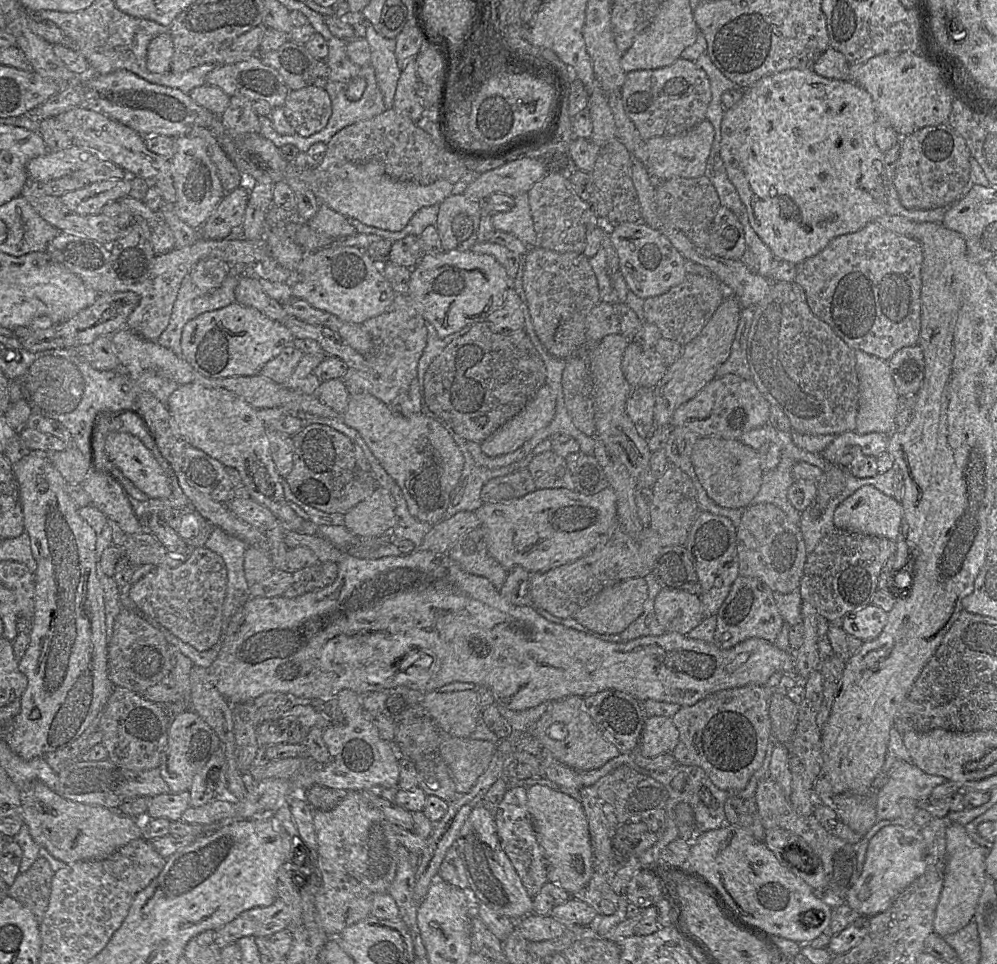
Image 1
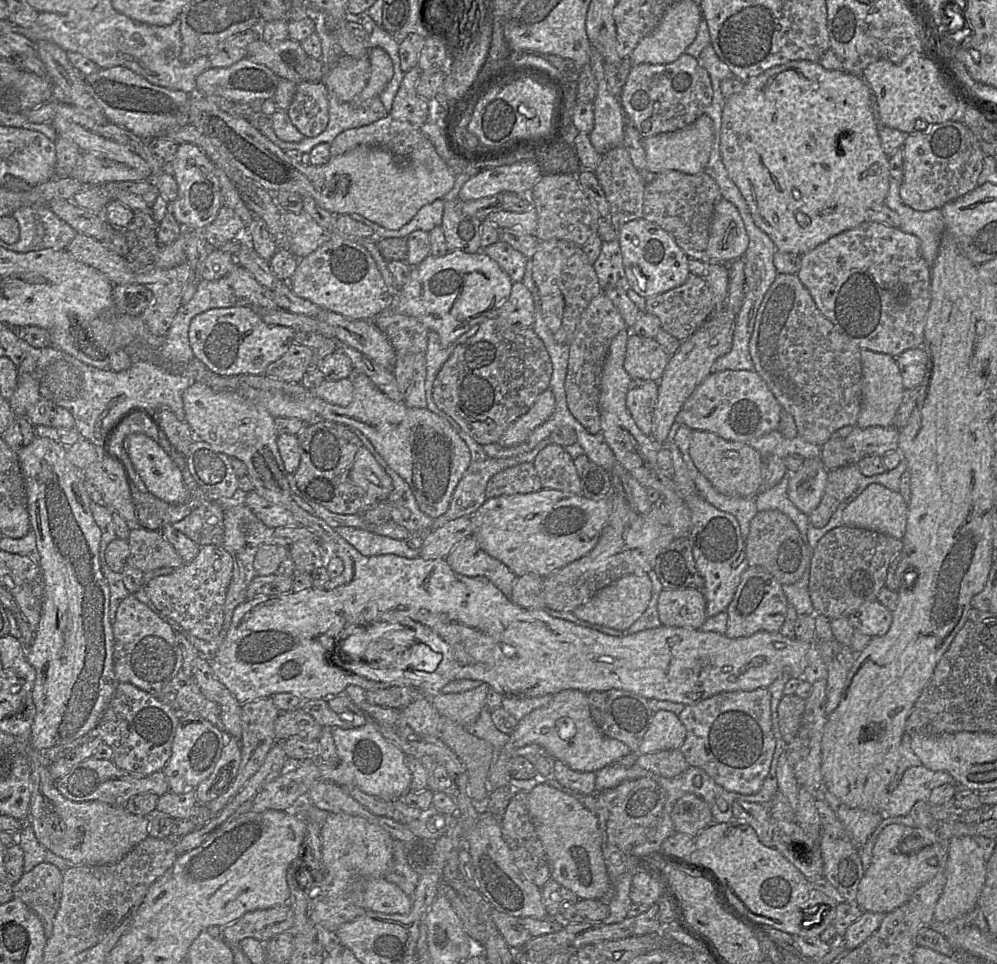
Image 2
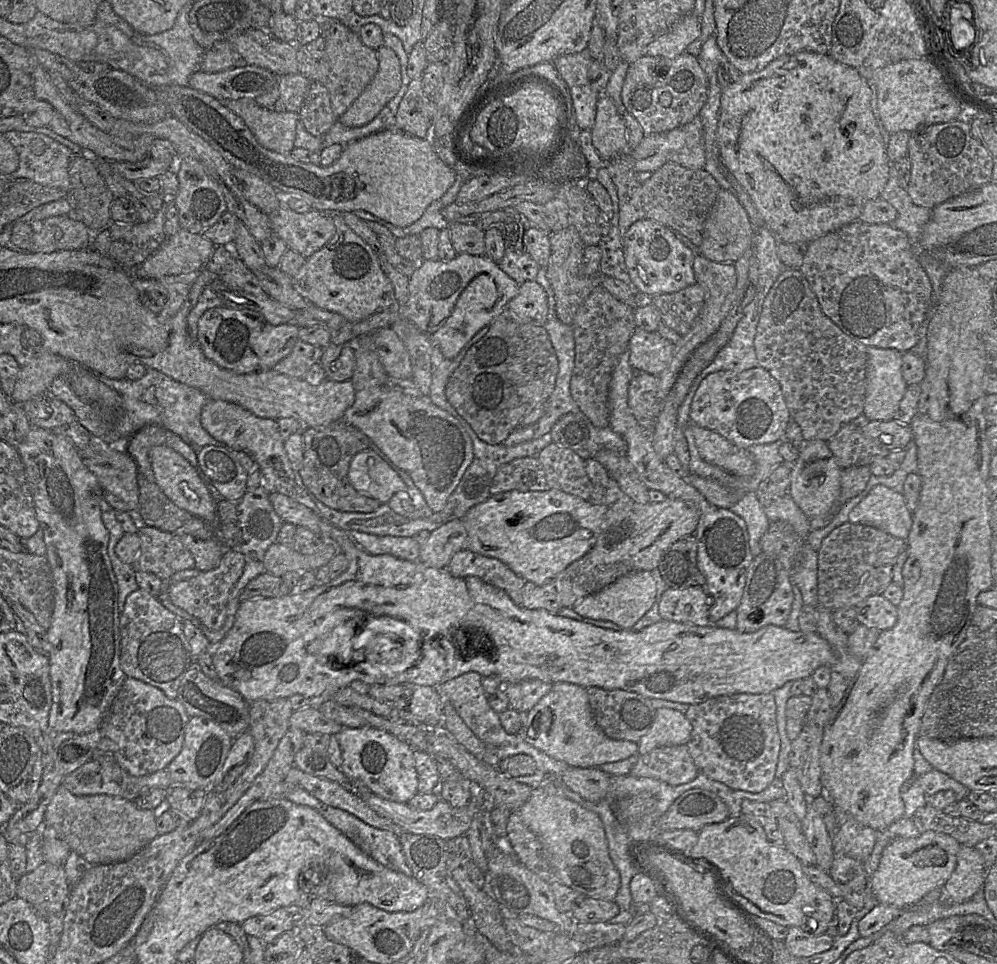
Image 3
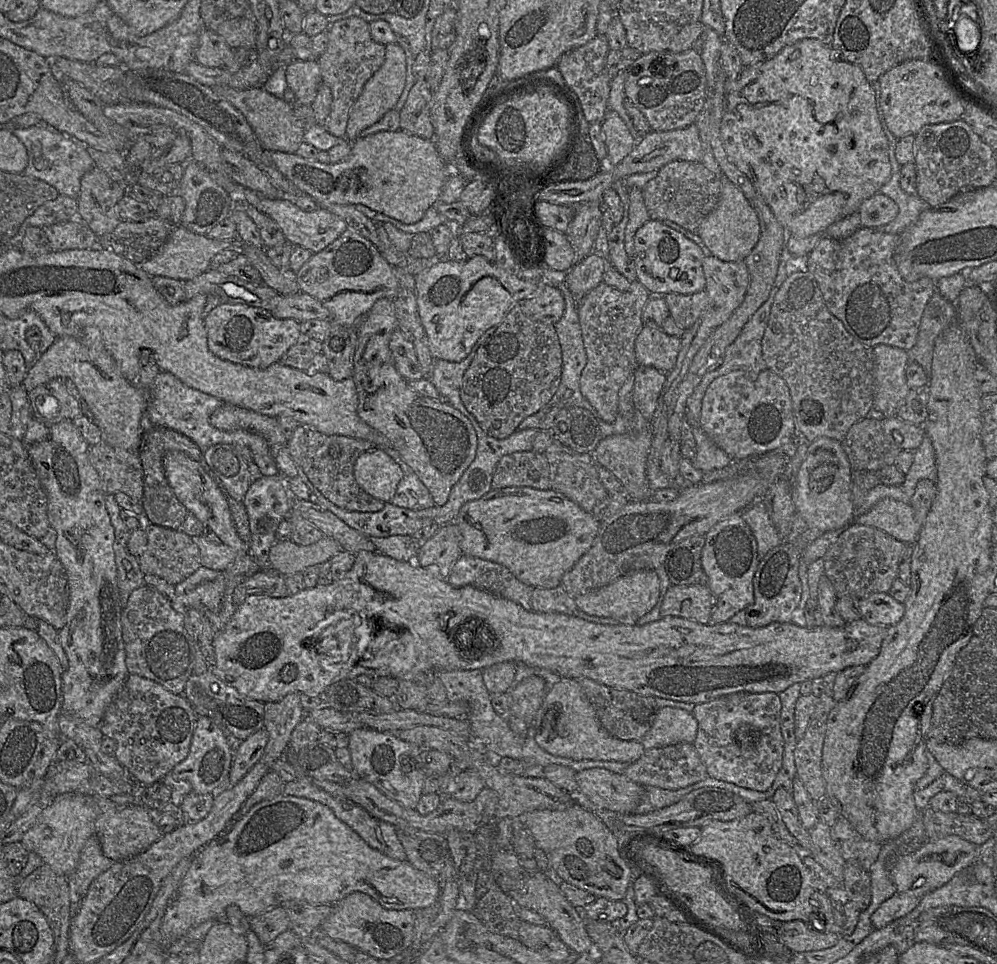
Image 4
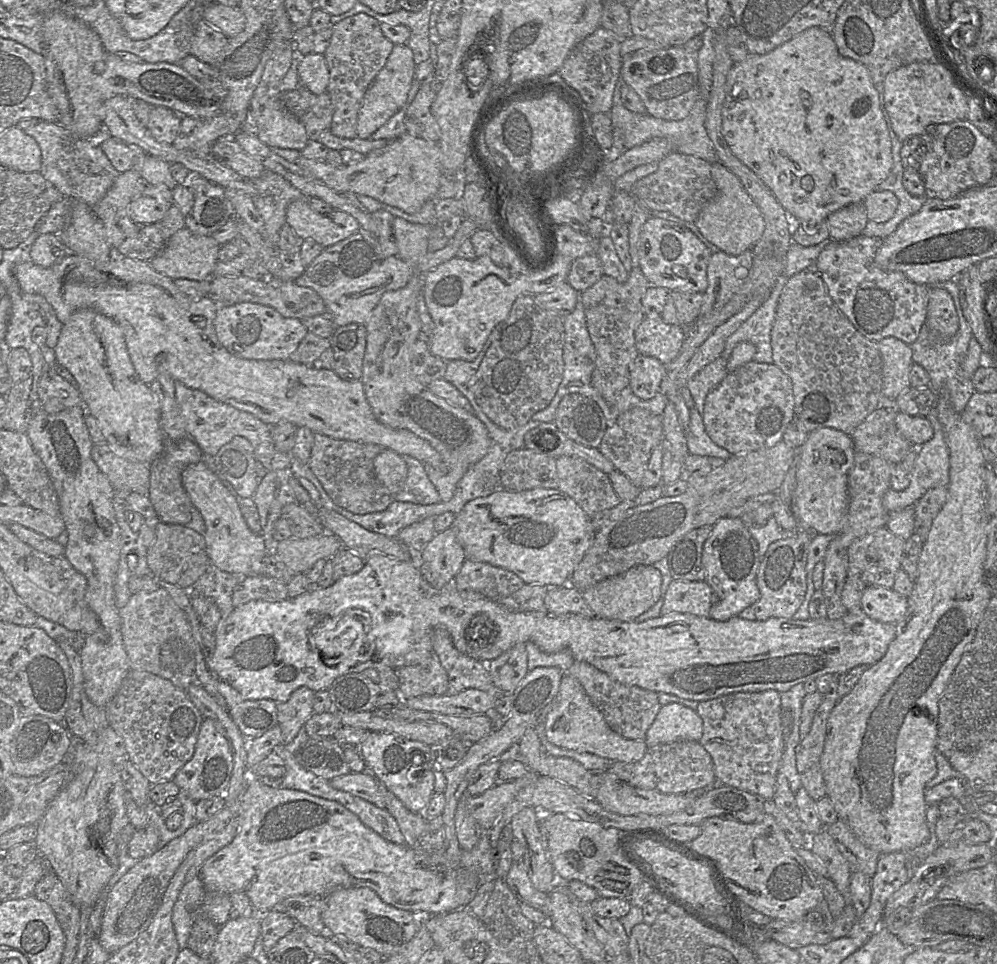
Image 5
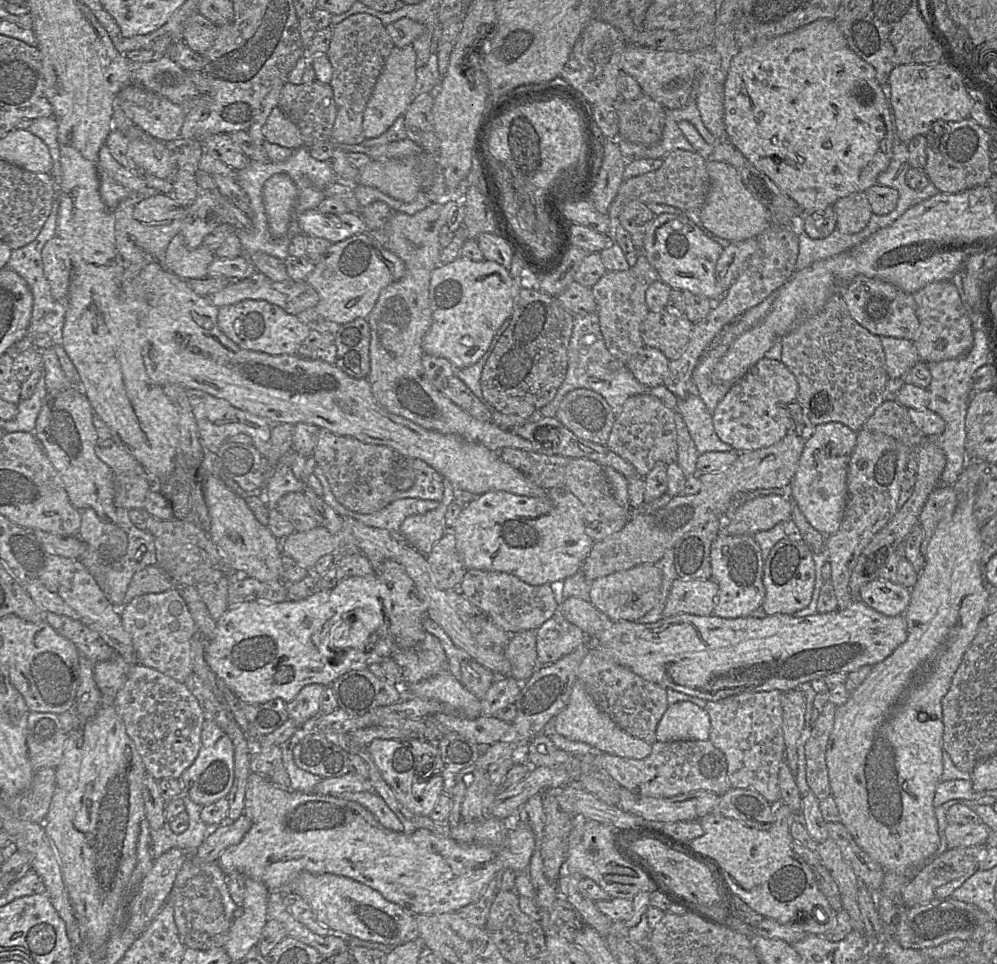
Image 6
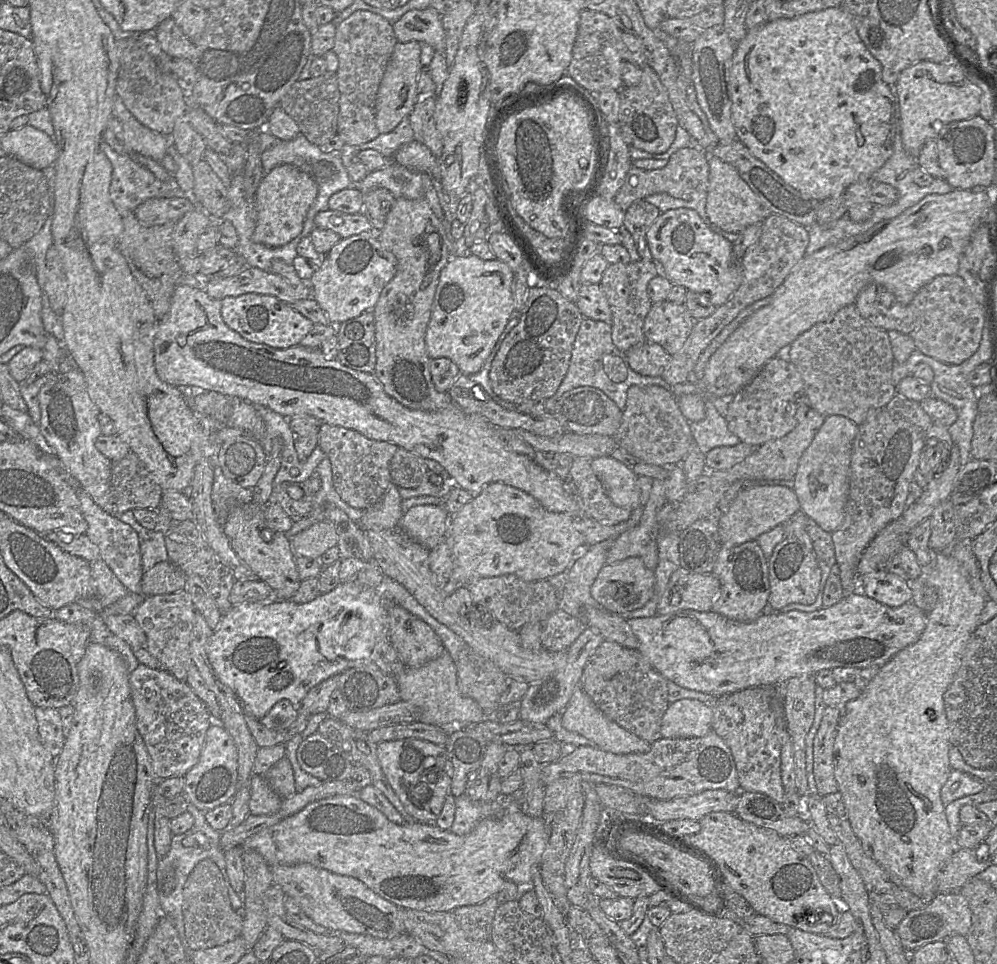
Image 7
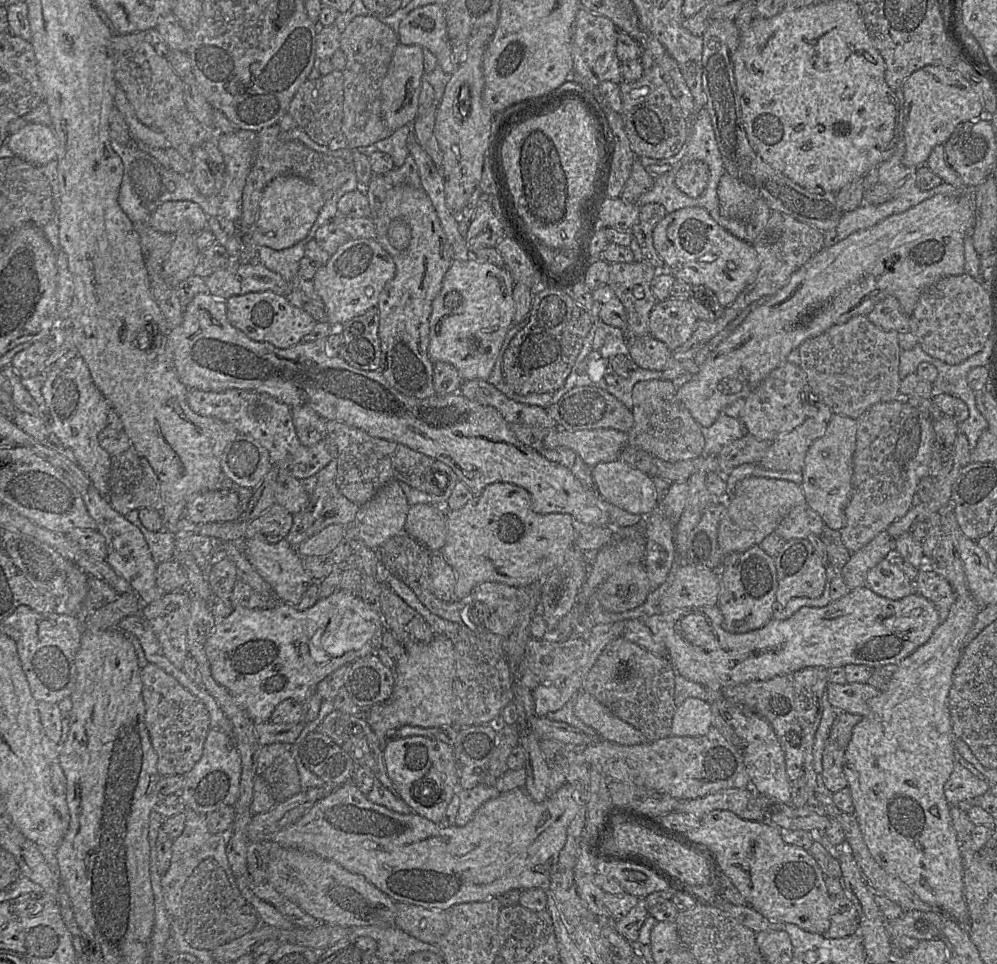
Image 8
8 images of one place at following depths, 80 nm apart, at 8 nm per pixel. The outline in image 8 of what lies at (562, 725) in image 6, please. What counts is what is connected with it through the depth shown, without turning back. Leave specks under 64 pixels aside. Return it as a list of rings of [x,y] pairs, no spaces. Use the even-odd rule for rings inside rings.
[[[584,688],[576,694],[574,713],[603,740],[621,745],[635,745],[648,741],[638,729],[616,716]]]

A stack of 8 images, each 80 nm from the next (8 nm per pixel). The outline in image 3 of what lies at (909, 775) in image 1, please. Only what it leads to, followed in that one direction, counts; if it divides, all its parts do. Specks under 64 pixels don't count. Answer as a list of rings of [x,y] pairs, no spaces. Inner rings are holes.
[[[933,769],[916,778],[911,787],[901,794],[905,807],[903,818],[912,818],[919,807],[928,804],[929,798],[942,790],[952,790],[958,800],[966,798],[970,792],[949,775]]]

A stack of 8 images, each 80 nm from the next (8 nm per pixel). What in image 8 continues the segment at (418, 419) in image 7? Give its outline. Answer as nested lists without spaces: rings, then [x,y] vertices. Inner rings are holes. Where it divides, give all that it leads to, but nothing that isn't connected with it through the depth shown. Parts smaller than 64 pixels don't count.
[[[209,293],[197,294],[185,307],[182,323],[168,331],[167,342],[171,347],[179,380],[188,389],[212,392],[241,389],[266,393],[290,408],[307,406],[327,421],[342,422],[371,437],[405,445],[445,463],[475,495],[480,494],[491,483],[507,482],[527,490],[533,510],[537,513],[567,513],[585,524],[609,525],[609,502],[599,495],[595,486],[583,484],[571,469],[547,460],[537,450],[520,442],[494,407],[471,401],[459,392],[425,399],[406,396],[392,387],[381,371],[360,370],[350,366],[339,356],[327,355],[327,338],[299,342],[285,349],[277,348],[269,342],[254,341],[229,322],[226,301]]]

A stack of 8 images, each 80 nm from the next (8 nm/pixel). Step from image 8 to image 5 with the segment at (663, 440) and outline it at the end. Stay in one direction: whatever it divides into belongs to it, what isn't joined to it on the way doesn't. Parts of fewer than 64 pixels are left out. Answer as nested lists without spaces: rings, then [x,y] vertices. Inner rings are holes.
[[[635,407],[621,413],[614,424],[607,428],[598,450],[636,487],[641,488],[642,479],[652,451],[663,442],[663,422],[661,415]]]

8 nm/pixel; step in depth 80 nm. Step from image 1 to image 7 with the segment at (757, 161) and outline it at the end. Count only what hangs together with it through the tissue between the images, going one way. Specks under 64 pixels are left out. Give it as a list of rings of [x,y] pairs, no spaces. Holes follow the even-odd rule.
[[[842,6],[809,12],[791,19],[778,19],[749,29],[736,45],[728,77],[728,91],[731,100],[732,122],[737,140],[787,184],[802,194],[819,201],[843,195],[852,184],[873,178],[875,172],[890,158],[899,126],[899,104],[895,86],[888,86],[882,79],[881,63],[867,50],[860,39],[852,16]]]

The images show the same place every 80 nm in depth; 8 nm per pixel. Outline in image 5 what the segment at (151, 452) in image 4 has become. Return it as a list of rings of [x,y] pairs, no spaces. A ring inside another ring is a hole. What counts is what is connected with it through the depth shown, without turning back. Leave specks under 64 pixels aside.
[[[165,437],[162,452],[149,465],[149,497],[157,519],[163,523],[185,525],[191,518],[193,504],[182,484],[184,469],[193,463],[203,461],[204,452],[190,437],[172,439]]]

